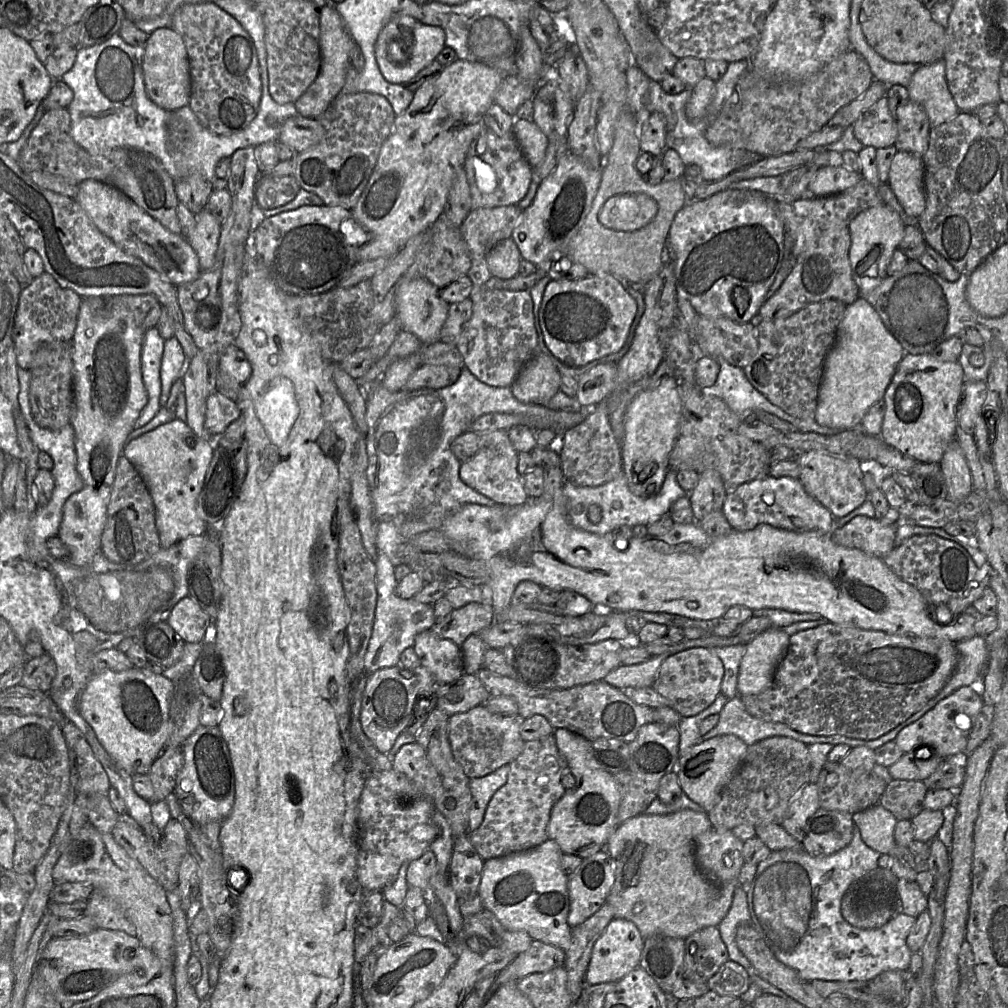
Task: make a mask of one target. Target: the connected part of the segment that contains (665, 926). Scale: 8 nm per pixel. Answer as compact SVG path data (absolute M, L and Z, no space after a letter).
M690 809L667 815L642 814L619 825L608 840L610 855L616 868L616 880L606 902L613 906L614 918L633 922L644 939L653 934L664 934L685 940L702 928L718 927L730 909L737 884L714 883L696 863L695 839L711 828L707 813Z

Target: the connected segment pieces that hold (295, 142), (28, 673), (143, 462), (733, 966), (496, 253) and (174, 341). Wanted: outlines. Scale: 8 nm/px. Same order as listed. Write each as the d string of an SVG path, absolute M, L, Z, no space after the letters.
M297 114L283 123L277 142L289 146L295 153L300 153L318 144L324 137L325 128L318 119Z
M46 652L35 658L28 658L19 684L49 694L56 674L54 659Z
M173 418L128 442L123 454L134 465L150 492L161 547L168 548L190 536L205 534L209 526L198 516L196 501L213 458L213 440L200 438L186 422Z
M728 960L707 982L710 990L721 996L741 997L751 984L747 970L740 964Z
M511 238L498 242L486 256L492 277L510 279L519 274L520 251Z
M173 336L165 340L160 369L161 395L159 403L161 407L167 403L173 384L177 380L182 381L182 373L186 364L187 359L178 339Z

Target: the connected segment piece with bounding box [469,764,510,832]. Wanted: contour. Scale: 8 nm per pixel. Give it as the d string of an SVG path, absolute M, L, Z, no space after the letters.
M507 764L489 775L470 779L472 802L469 812L469 832L477 830L482 824L489 802L506 784L509 771L510 764Z

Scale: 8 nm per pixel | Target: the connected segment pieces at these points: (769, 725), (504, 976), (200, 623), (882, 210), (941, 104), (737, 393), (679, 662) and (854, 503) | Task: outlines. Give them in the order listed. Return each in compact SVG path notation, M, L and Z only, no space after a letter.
M736 696L735 698L728 700L728 702L723 707L721 713L720 713L720 719L716 727L714 727L712 730L710 730L708 733L706 733L704 736L700 738L700 742L697 744L706 741L708 739L711 739L716 736L720 735L726 735L731 734L739 739L741 739L748 747L767 738L780 736L780 737L787 737L790 739L794 739L796 741L802 742L806 745L811 744L817 744L817 743L825 743L825 744L831 744L833 746L839 745L839 744L845 744L848 745L850 748L857 747L857 746L866 746L870 749L876 750L880 746L884 745L885 743L889 741L895 741L898 733L903 729L902 725L900 724L895 729L891 730L890 732L886 733L885 735L874 739L874 740L860 740L860 739L851 739L847 738L845 736L841 735L833 735L833 736L811 736L807 734L799 733L793 729L791 729L789 726L782 724L782 723L776 723L771 721L765 721L756 717L753 717L749 715L745 709L745 706L739 696Z
M533 940L530 947L510 965L497 974L496 981L486 993L487 997L508 982L519 982L533 973L548 972L564 967L566 952L550 943Z
M188 595L172 608L167 622L184 642L198 643L209 637L212 619Z
M886 204L864 210L851 220L849 259L860 294L874 290L888 276L888 265L903 239L905 226L900 214Z
M944 59L919 66L907 88L909 99L925 108L931 128L950 121L960 112L948 88Z
M722 359L716 360L720 372L715 385L708 390L712 395L722 399L742 420L752 416L756 411L765 411L790 423L801 432L833 435L844 431L821 426L815 419L803 420L787 414L752 386L743 368L733 366Z
M691 648L669 656L661 665L653 689L669 701L679 716L691 717L709 707L721 694L724 666L721 659L707 648Z
M811 450L796 456L800 465L800 481L805 490L826 507L835 518L846 516L859 507L868 497L864 483L864 474L869 471L877 471L883 468L876 461L863 461L857 458L831 454L822 450Z

